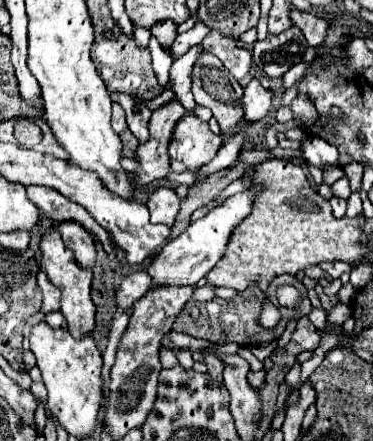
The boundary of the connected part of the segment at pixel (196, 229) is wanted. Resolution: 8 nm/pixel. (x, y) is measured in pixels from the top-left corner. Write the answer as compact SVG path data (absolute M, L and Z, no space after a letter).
M251 188L247 192L239 192L239 194L231 196L225 204L211 210L205 218L191 222L189 228L179 238L171 240L163 248L163 252L155 258L155 262L147 268L147 274L151 276L151 290L163 288L163 286L169 288L169 286L197 284L197 280L201 280L217 264L217 260L223 256L225 244L229 242L229 236L231 236L235 224L239 224L251 212L251 202L259 190L261 188Z

